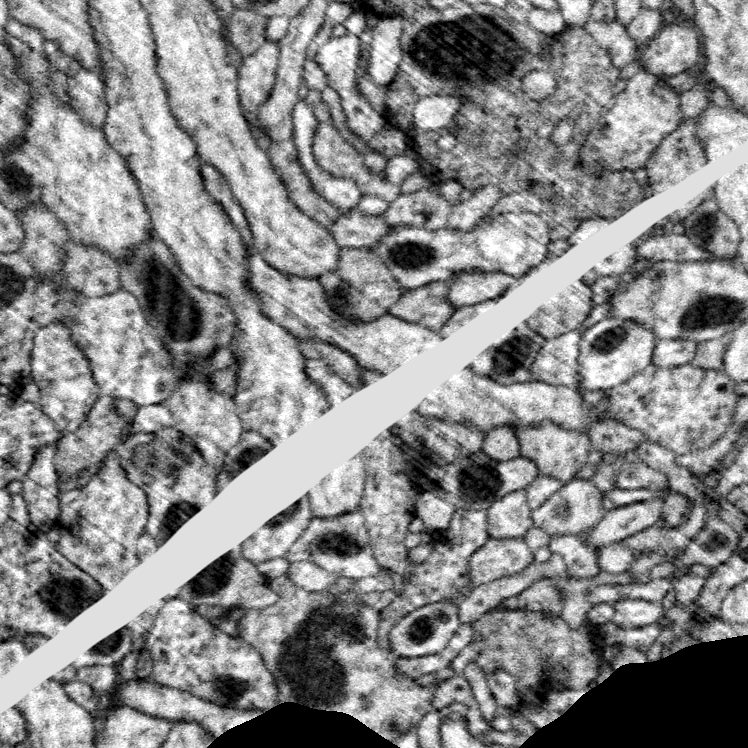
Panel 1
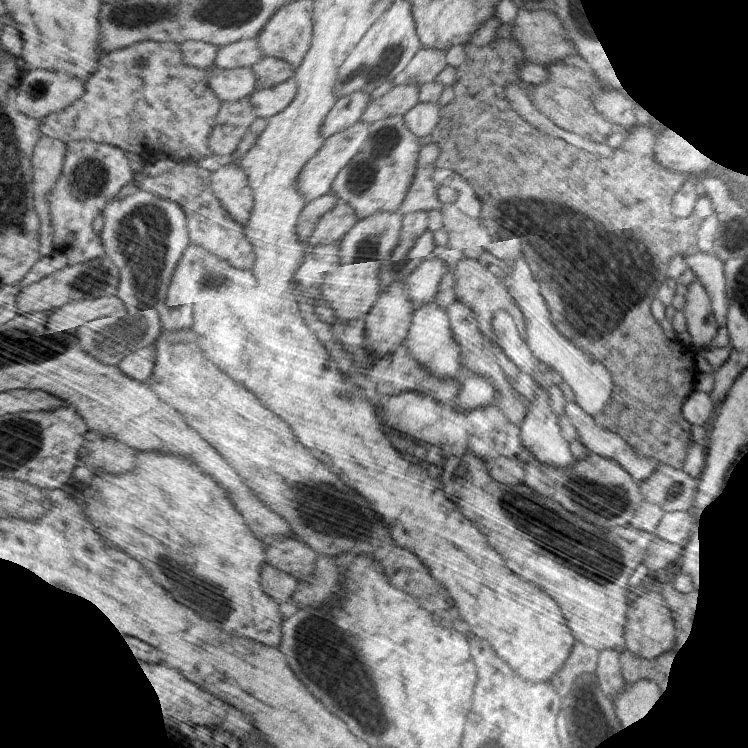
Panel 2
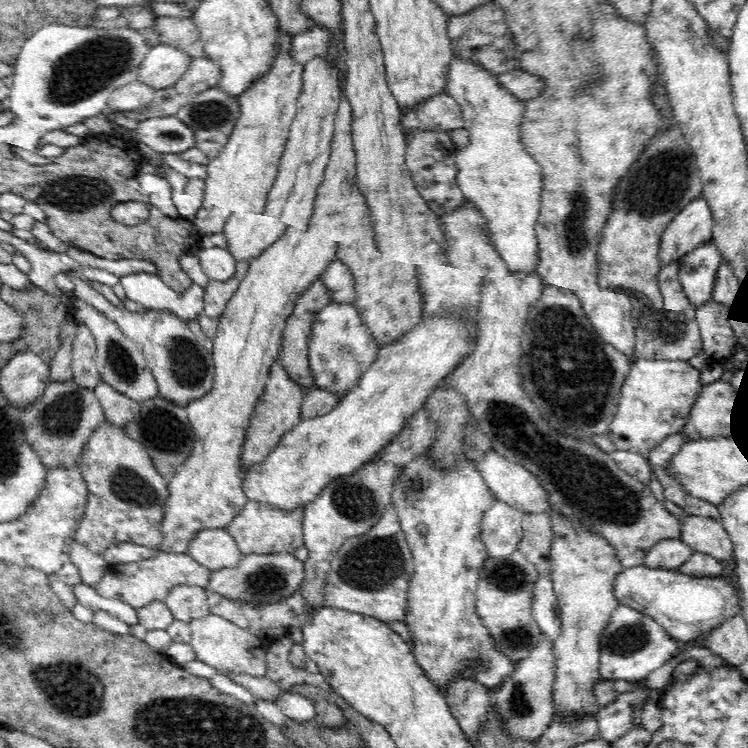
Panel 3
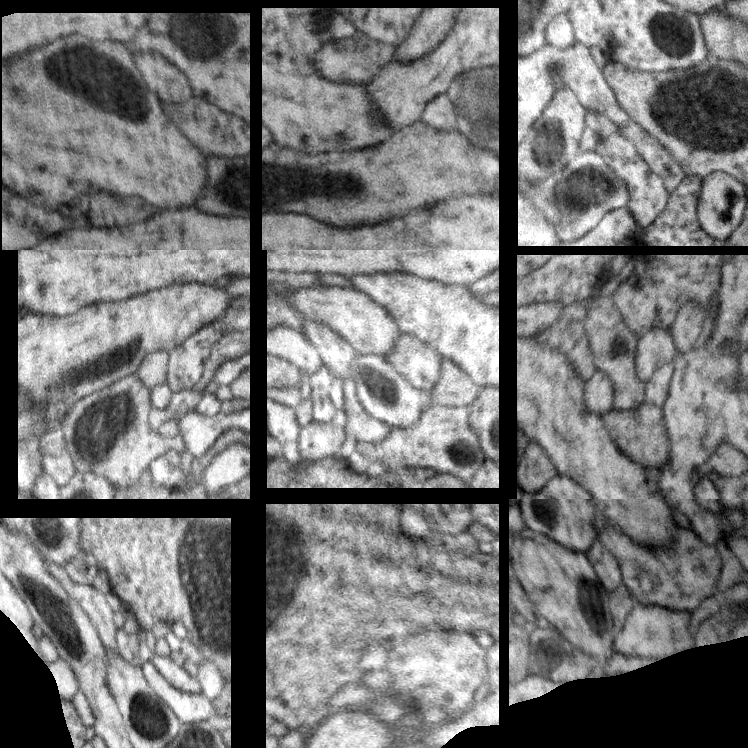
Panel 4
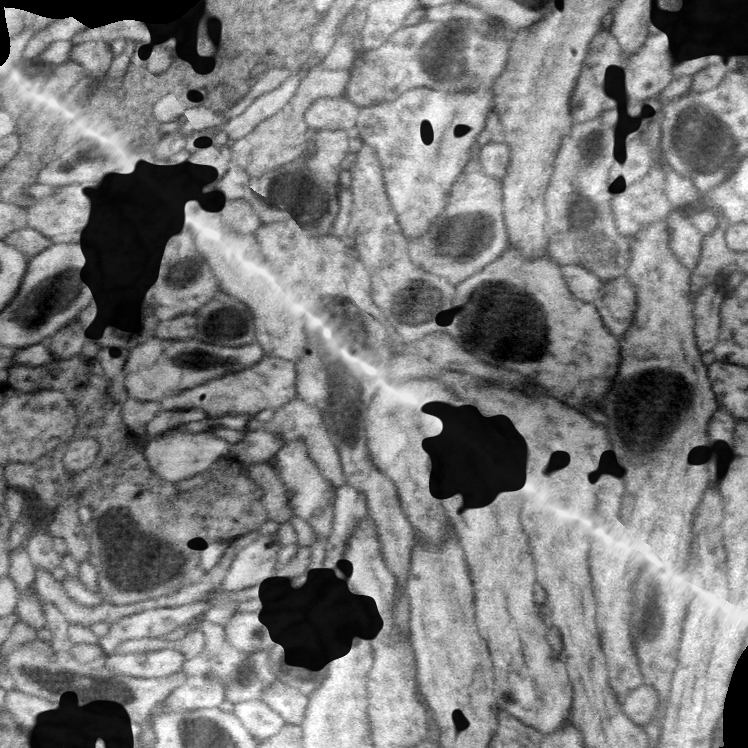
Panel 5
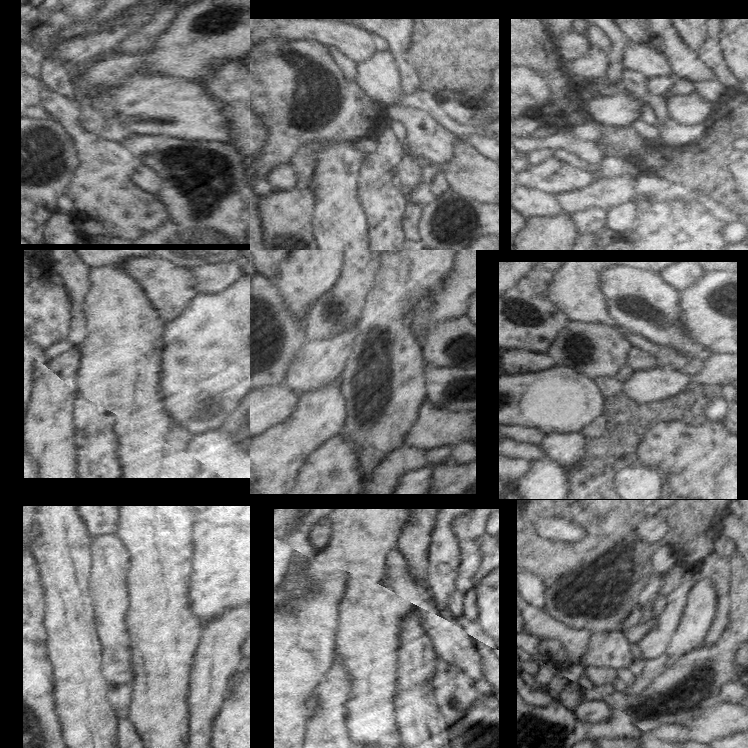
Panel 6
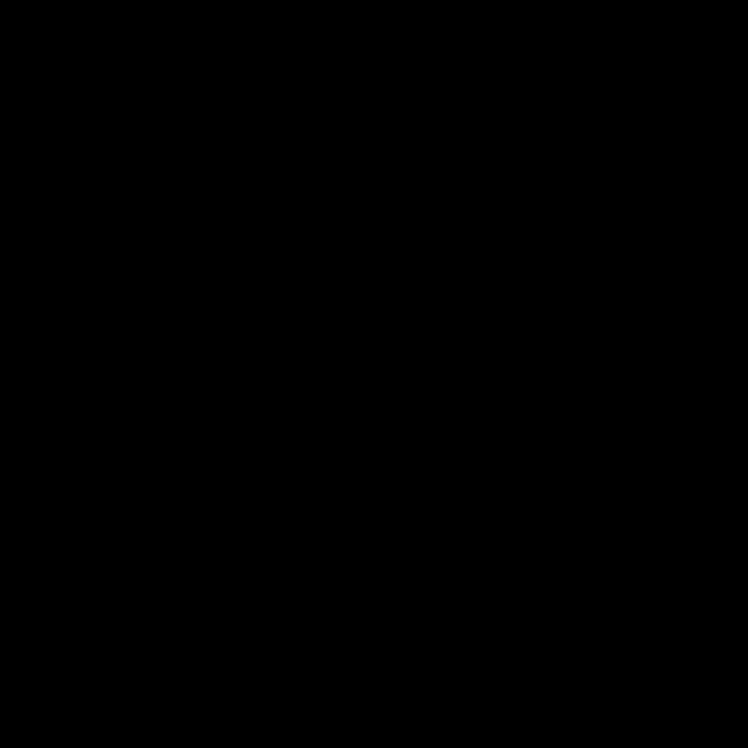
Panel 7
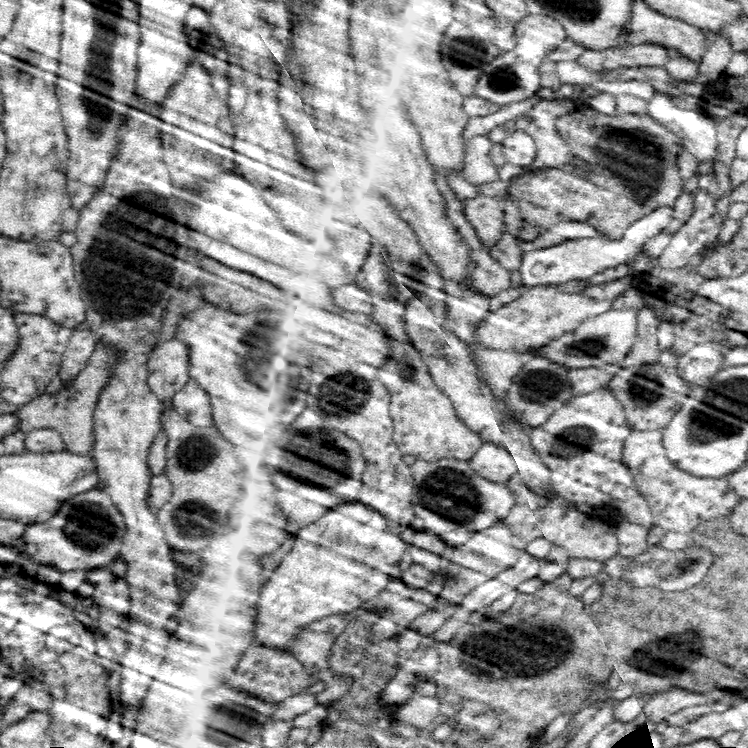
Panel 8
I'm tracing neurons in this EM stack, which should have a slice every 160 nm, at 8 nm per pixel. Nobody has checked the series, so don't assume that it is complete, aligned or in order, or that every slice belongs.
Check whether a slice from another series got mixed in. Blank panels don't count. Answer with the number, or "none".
none

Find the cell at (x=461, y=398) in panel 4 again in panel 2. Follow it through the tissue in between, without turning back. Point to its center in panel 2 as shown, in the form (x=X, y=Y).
(x=315, y=209)

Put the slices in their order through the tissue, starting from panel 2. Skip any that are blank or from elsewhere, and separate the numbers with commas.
2, 4, 1, 6, 5, 8, 3

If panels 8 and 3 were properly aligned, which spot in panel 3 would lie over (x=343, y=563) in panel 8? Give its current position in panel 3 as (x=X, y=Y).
(x=365, y=660)

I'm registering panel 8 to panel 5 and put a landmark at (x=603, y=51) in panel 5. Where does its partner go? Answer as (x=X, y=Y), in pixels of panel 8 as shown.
(x=173, y=616)

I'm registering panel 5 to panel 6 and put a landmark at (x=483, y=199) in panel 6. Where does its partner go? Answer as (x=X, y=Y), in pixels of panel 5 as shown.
(x=256, y=170)

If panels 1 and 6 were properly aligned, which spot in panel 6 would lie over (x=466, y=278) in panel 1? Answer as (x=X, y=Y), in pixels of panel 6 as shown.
(x=504, y=374)

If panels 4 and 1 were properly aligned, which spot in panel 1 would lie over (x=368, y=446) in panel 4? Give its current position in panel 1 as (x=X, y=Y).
(x=437, y=210)

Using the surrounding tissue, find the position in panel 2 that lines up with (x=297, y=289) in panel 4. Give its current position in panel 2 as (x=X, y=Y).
(x=376, y=363)

